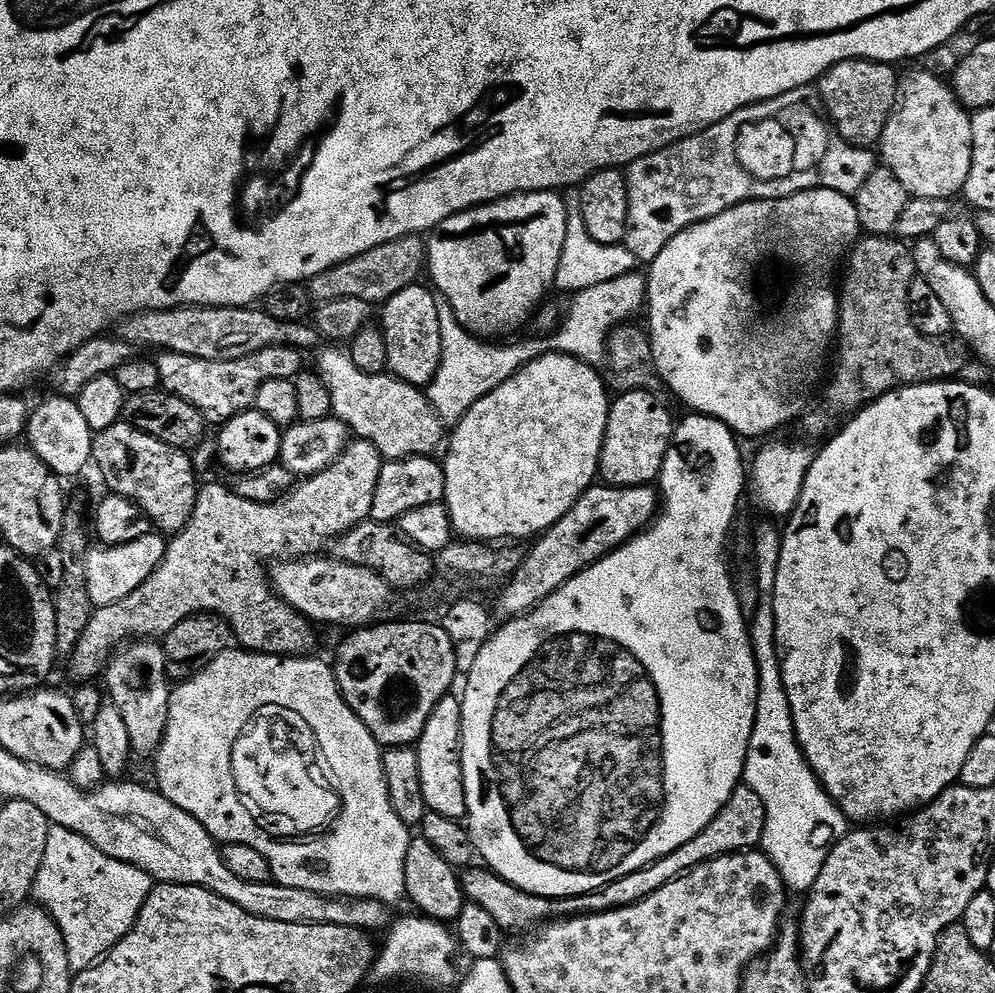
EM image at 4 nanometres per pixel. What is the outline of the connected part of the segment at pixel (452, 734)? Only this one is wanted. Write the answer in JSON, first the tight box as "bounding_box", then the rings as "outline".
{"bounding_box":[414,694,468,821],"outline":[[[456,694],[446,695],[434,706],[430,718],[426,718],[426,728],[414,745],[418,754],[418,778],[422,778],[422,798],[426,798],[428,811],[458,821],[463,821],[468,814],[464,763],[460,753],[464,749],[463,725],[464,706],[461,697]]]}

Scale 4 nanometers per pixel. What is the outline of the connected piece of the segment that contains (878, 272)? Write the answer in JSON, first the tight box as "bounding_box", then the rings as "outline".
{"bounding_box":[803,235,970,436],"outline":[[[865,235],[856,241],[847,264],[844,285],[838,288],[840,353],[828,384],[828,405],[803,413],[804,432],[808,436],[822,435],[832,420],[847,417],[887,392],[911,384],[951,381],[970,362],[970,349],[963,340],[927,337],[914,326],[908,295],[917,277],[916,263],[905,241],[892,236]]]}

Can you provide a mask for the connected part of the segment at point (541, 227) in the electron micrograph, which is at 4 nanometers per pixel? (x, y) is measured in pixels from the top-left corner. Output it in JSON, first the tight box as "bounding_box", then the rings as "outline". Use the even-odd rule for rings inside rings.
{"bounding_box":[426,190,568,338],"outline":[[[549,190],[546,192],[516,192],[513,196],[503,196],[501,200],[493,200],[490,204],[479,204],[477,208],[468,208],[465,212],[454,214],[446,218],[437,228],[431,229],[426,236],[426,272],[432,275],[431,283],[435,291],[445,296],[456,315],[456,321],[467,332],[477,338],[496,338],[503,332],[512,332],[520,328],[528,320],[528,315],[540,304],[540,299],[547,294],[555,282],[555,274],[558,270],[559,258],[562,257],[562,246],[566,241],[568,208],[565,197],[559,191]]]}

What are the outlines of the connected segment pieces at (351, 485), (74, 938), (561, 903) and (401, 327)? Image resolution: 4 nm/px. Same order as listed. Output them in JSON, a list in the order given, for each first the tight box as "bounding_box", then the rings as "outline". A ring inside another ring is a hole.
[{"bounding_box":[72,439,386,682],"outline":[[[353,439],[330,467],[318,474],[301,479],[292,491],[280,500],[269,504],[250,502],[238,498],[231,487],[220,484],[208,484],[196,494],[196,505],[192,517],[182,531],[175,533],[167,541],[164,561],[134,590],[110,606],[102,606],[93,611],[78,646],[72,652],[72,676],[76,682],[92,682],[108,667],[112,653],[117,646],[133,638],[162,638],[186,618],[199,612],[214,612],[228,621],[235,643],[249,652],[262,652],[266,656],[307,657],[316,648],[316,632],[313,621],[301,612],[296,612],[276,595],[271,583],[270,572],[264,569],[264,560],[275,561],[277,558],[308,558],[319,550],[323,544],[331,545],[339,541],[354,526],[369,519],[374,506],[374,490],[378,486],[378,474],[386,463],[380,455],[378,446],[368,440]]]},{"bounding_box":[31,826,153,974],"outline":[[[52,826],[48,829],[46,854],[42,858],[42,866],[38,866],[38,876],[34,878],[31,899],[43,908],[60,928],[62,938],[66,942],[69,969],[79,974],[99,964],[117,942],[134,927],[153,887],[153,879],[138,866],[110,858],[86,838],[80,837],[78,833],[71,832],[68,828]]]},{"bounding_box":[463,783,766,934],"outline":[[[741,783],[730,794],[726,806],[722,806],[720,813],[698,835],[690,838],[690,842],[678,846],[678,850],[666,854],[653,864],[648,864],[610,882],[605,888],[599,888],[596,892],[587,892],[585,896],[563,898],[531,896],[529,892],[515,888],[513,884],[506,882],[487,867],[476,866],[463,873],[464,894],[471,903],[482,906],[482,910],[488,911],[493,916],[494,922],[498,922],[498,926],[508,934],[512,934],[515,928],[520,928],[523,924],[536,926],[553,918],[571,918],[589,912],[611,912],[613,908],[624,908],[628,904],[636,904],[639,900],[644,900],[650,893],[657,892],[659,888],[666,886],[677,876],[687,872],[689,868],[697,868],[705,860],[728,856],[731,852],[747,852],[755,849],[763,841],[765,826],[766,806],[762,806],[762,798],[758,798],[758,794],[754,794],[754,790],[750,790],[748,784]]]},{"bounding_box":[382,283,442,386],"outline":[[[423,283],[411,284],[406,290],[398,290],[390,299],[384,301],[384,324],[382,331],[386,338],[386,358],[388,359],[388,372],[397,380],[405,384],[426,386],[435,378],[440,365],[442,354],[442,330],[438,326],[437,293],[431,287],[423,288]]]}]

